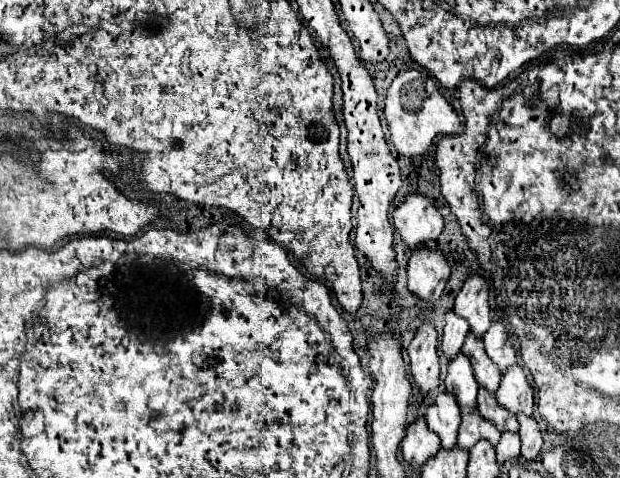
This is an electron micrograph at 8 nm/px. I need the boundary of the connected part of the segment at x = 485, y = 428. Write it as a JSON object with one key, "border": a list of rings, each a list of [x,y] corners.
{"border":[[[473,411],[473,413],[461,417],[461,427],[459,427],[457,445],[459,445],[459,449],[469,451],[479,439],[487,439],[493,447],[497,447],[499,435],[501,435],[501,433],[499,433],[489,421],[485,421],[485,419],[479,415],[479,411]]]}

